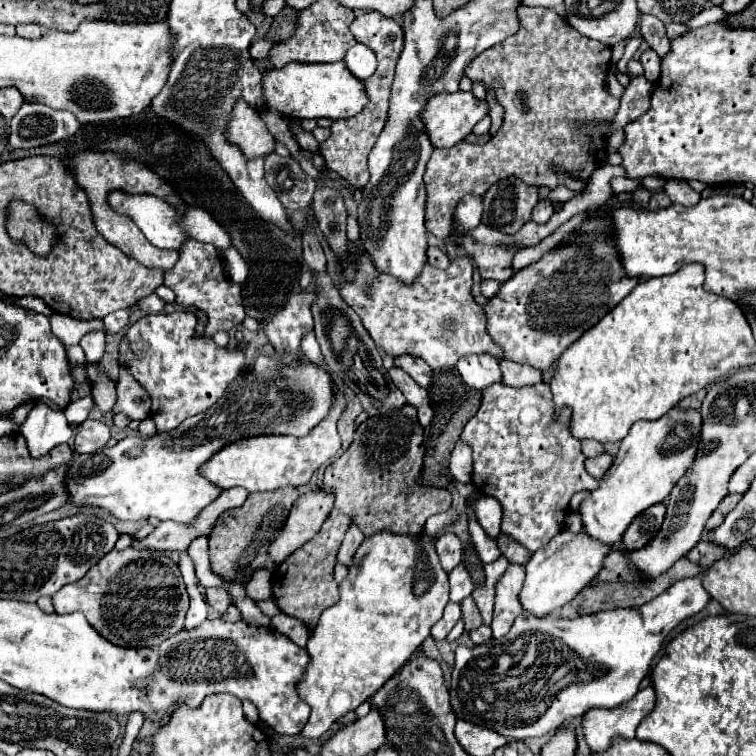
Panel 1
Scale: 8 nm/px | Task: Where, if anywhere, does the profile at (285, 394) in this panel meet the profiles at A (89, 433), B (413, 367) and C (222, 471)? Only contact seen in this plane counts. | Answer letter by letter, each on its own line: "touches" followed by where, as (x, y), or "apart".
A: touches (91, 452)
B: apart
C: touches (263, 432)

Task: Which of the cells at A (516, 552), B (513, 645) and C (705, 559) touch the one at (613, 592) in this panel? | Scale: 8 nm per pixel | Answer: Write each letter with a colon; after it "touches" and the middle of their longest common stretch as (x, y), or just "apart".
A: apart
B: touches (630, 607)
C: touches (694, 563)

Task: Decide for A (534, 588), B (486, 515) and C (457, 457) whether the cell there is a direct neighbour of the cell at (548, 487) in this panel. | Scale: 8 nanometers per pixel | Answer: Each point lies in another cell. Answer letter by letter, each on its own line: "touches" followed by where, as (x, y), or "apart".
A: touches (549, 541)
B: touches (499, 505)
C: touches (471, 457)

